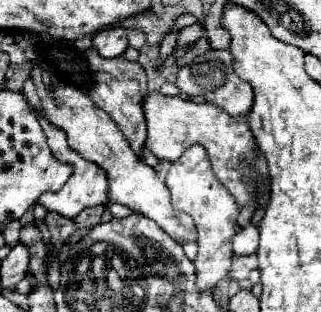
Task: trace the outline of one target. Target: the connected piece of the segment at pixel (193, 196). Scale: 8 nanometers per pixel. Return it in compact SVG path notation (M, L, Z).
M195 144L185 154L171 164L171 170L165 178L165 184L171 192L173 206L185 214L189 214L195 222L197 228L197 244L199 244L199 254L195 258L197 266L197 284L199 288L211 288L215 286L221 278L229 276L229 266L233 260L233 248L231 248L231 238L235 236L235 224L239 216L239 206L235 198L229 194L227 188L221 186L221 182L215 178L211 172L207 152Z

